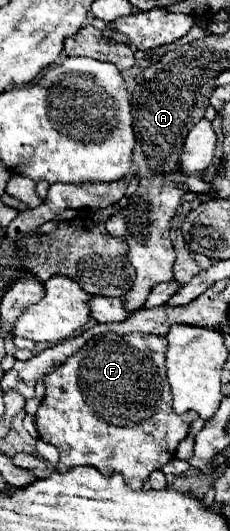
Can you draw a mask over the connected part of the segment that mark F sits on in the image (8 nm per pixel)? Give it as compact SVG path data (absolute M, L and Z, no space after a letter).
M102 333L92 337L76 355L66 359L66 363L44 375L46 397L36 411L36 427L40 439L58 449L60 461L56 469L60 473L78 465L90 465L102 475L120 473L132 489L140 489L154 469L162 469L162 465L174 459L178 443L188 435L198 415L194 411L186 411L184 415L172 411L172 391L166 381L164 365L166 347L168 341L160 335Z

